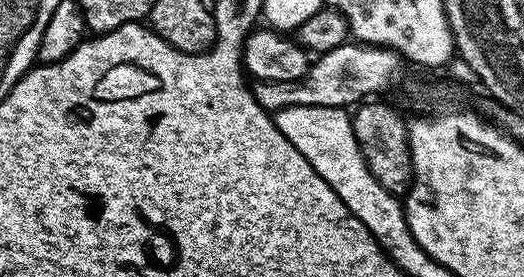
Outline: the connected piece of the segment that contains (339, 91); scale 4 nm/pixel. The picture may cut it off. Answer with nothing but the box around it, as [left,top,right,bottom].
[252,41,404,113]

